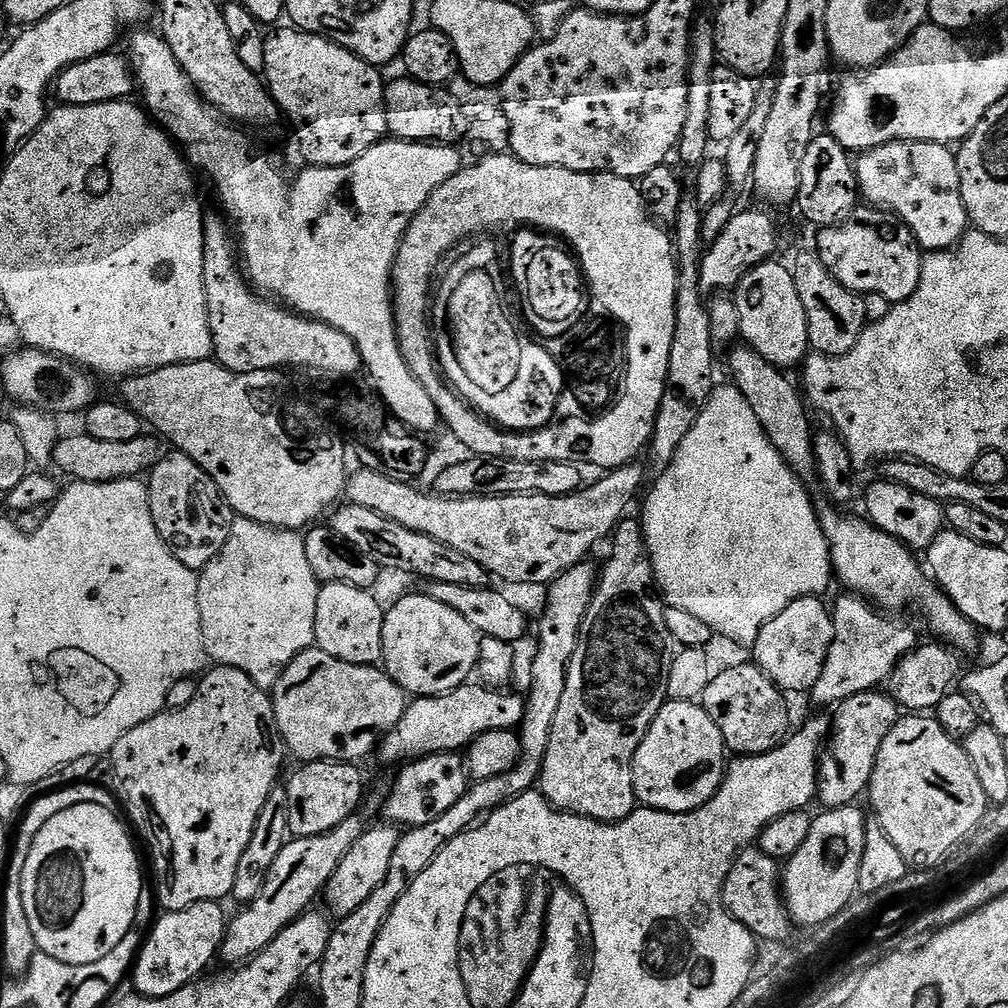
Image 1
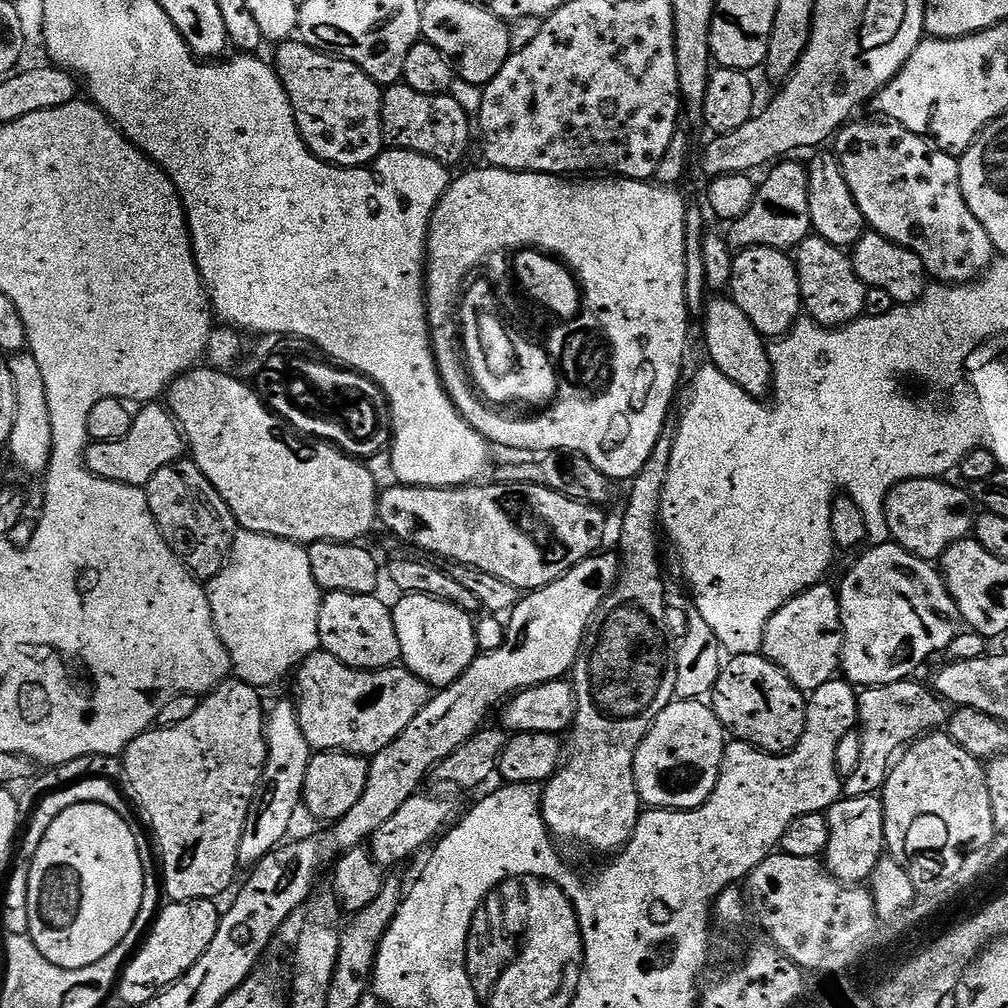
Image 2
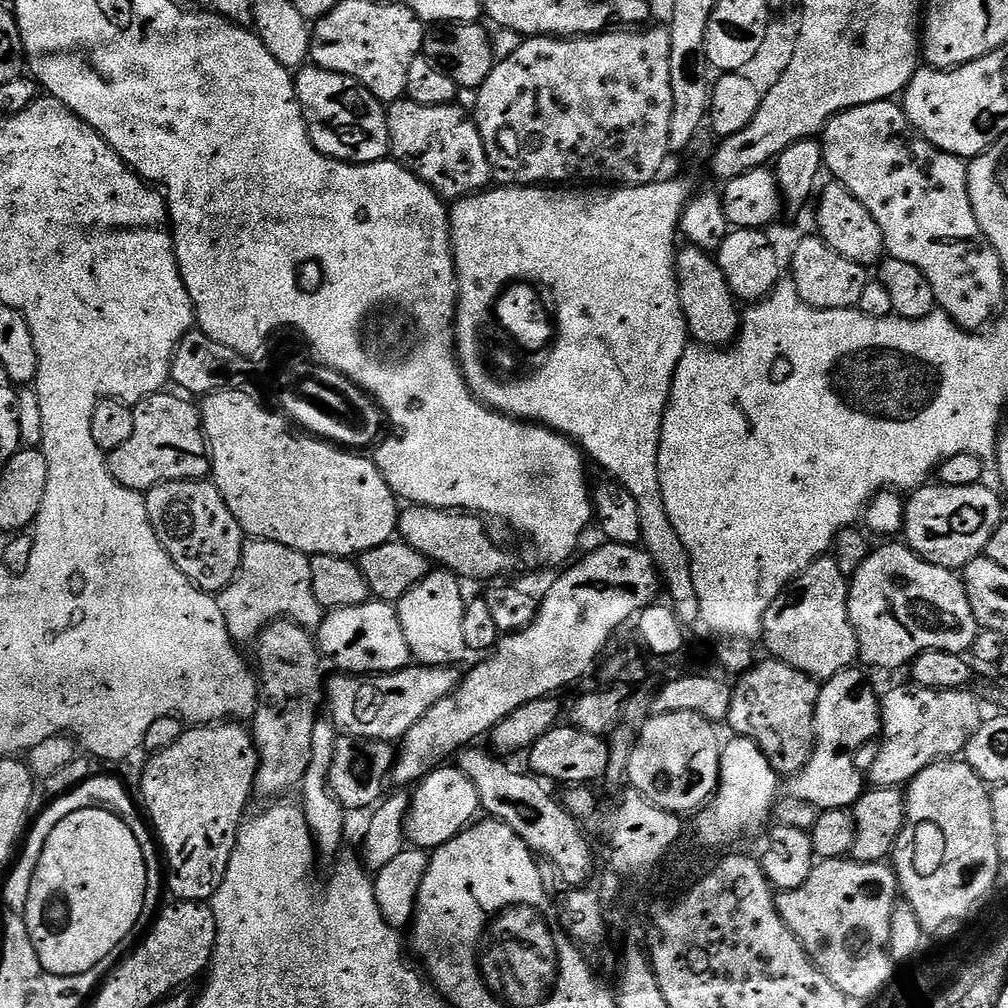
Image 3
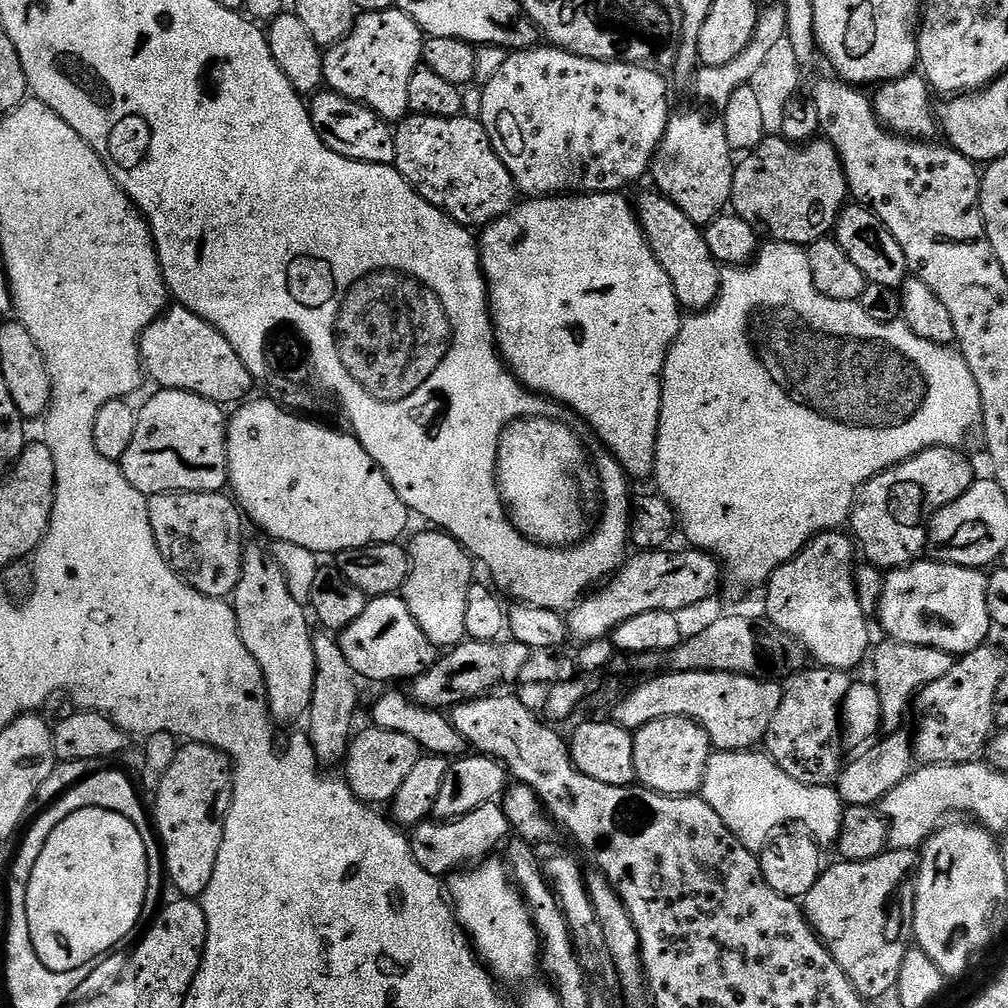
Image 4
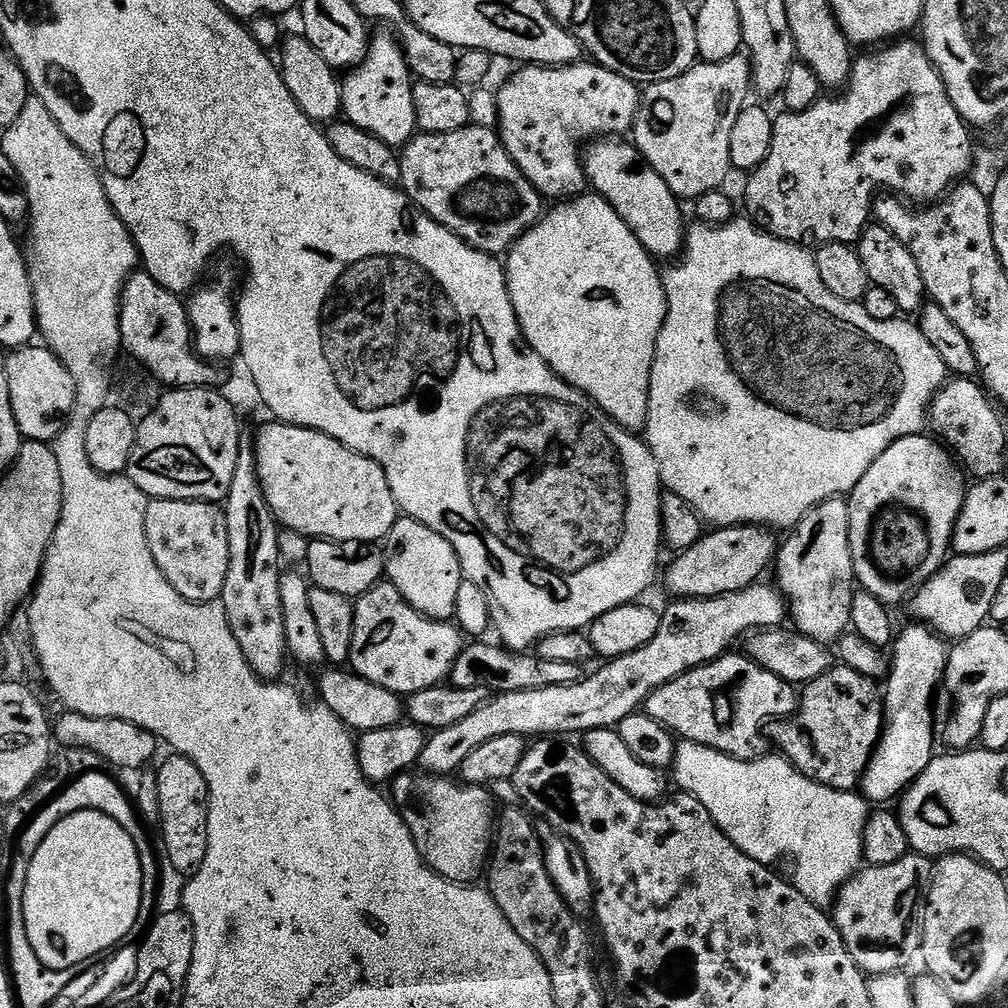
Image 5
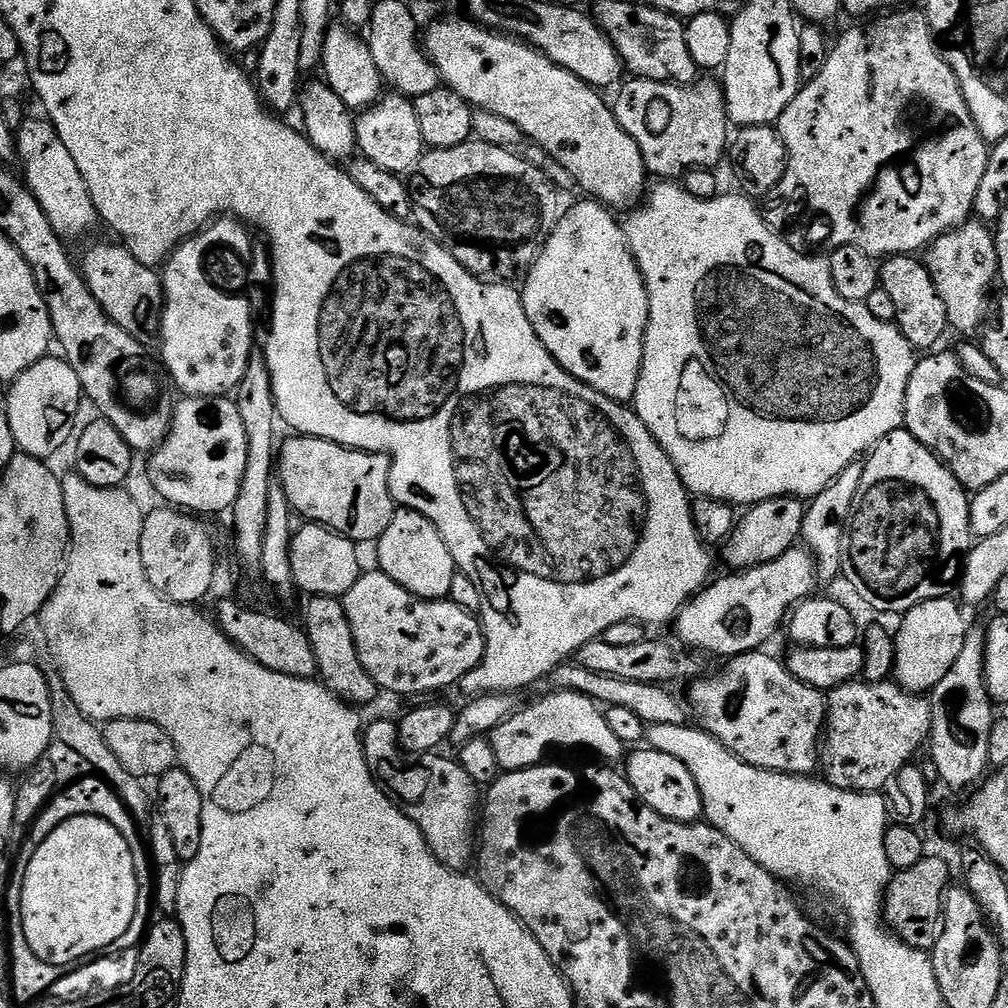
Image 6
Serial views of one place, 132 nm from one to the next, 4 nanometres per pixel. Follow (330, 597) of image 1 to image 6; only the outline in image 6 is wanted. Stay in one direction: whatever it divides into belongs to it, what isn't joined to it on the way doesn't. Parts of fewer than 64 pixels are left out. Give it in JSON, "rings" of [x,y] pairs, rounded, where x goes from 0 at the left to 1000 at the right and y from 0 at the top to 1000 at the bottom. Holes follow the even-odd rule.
{"rings":[[[376,565],[362,566],[347,581],[340,592],[343,613],[347,613],[347,625],[351,625],[351,641],[355,641],[355,653],[371,673],[374,684],[394,687],[397,690],[413,690],[416,687],[437,687],[439,683],[455,680],[462,668],[471,665],[480,653],[480,624],[477,616],[447,593],[417,595],[407,589],[395,577]]]}

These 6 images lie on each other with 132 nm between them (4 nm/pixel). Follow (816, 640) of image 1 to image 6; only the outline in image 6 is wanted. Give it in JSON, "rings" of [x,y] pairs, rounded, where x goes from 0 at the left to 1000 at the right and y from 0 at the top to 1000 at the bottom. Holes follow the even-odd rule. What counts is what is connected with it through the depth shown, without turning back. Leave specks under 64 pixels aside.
{"rings":[[[850,458],[839,462],[827,478],[823,478],[811,492],[805,493],[798,505],[798,517],[794,531],[797,539],[810,556],[810,569],[814,576],[832,572],[835,567],[839,521],[845,511],[845,503],[851,490],[851,482],[857,469],[856,459]]]}

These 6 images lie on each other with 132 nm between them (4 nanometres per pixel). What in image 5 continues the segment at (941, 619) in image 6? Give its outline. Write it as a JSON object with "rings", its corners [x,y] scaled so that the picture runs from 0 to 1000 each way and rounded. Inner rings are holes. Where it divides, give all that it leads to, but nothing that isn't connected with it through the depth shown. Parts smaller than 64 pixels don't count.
{"rings":[[[917,621],[909,622],[913,623],[901,623],[894,631],[892,628],[888,640],[889,660],[884,660],[879,671],[879,675],[885,678],[885,684],[879,687],[879,694],[882,699],[889,698],[889,703],[880,707],[879,725],[869,740],[869,747],[861,757],[861,763],[857,765],[855,789],[869,800],[880,799],[877,798],[880,794],[888,795],[911,773],[915,764],[923,760],[925,751],[931,746],[929,714],[925,711],[925,689],[937,671],[937,662],[941,662],[942,643],[937,640],[939,638],[928,626]],[[905,642],[909,642],[906,647]]]}

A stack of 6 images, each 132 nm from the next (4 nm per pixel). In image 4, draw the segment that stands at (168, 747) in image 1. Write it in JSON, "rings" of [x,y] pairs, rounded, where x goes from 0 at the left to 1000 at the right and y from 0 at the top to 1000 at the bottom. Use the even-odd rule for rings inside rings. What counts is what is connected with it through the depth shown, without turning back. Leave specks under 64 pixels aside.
{"rings":[[[189,736],[184,737],[178,743],[173,752],[173,760],[169,760],[169,764],[165,764],[165,768],[161,772],[161,776],[153,784],[155,790],[155,810],[153,806],[153,820],[157,826],[157,832],[161,838],[161,848],[163,851],[163,864],[166,872],[176,881],[178,888],[183,891],[197,891],[202,888],[204,879],[208,879],[208,867],[212,867],[212,859],[216,855],[216,843],[222,834],[222,810],[226,807],[226,801],[230,795],[230,762],[228,755],[221,746],[214,742],[209,742],[206,738],[192,738]]]}

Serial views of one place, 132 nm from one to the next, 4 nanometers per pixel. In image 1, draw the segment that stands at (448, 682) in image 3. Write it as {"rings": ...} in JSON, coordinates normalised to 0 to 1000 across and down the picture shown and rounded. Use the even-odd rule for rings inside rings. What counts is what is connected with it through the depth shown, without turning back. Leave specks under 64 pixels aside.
{"rings":[[[313,641],[282,662],[268,689],[278,732],[298,756],[358,756],[374,745],[381,729],[391,724],[407,697],[380,662],[339,657]]]}

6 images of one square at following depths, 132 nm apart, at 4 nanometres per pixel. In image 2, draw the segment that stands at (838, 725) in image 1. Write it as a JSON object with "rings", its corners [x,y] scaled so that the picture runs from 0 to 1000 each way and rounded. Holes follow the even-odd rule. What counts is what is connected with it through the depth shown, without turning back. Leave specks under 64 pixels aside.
{"rings":[[[905,673],[892,675],[879,681],[858,683],[852,688],[853,747],[849,750],[849,759],[846,760],[845,767],[842,770],[840,767],[836,771],[837,790],[870,789],[876,783],[881,763],[890,747],[902,736],[932,723],[938,717],[938,699],[920,682],[917,684],[915,680],[908,679],[907,676],[908,674]]]}

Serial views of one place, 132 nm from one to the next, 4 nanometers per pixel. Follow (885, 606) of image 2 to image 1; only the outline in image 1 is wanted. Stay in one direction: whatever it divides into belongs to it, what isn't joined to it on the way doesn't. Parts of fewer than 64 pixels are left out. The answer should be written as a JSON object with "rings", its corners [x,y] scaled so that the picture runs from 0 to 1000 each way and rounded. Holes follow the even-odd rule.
{"rings":[[[837,589],[829,603],[827,599],[827,633],[819,649],[819,661],[815,661],[812,677],[808,677],[804,693],[810,698],[831,700],[839,692],[847,692],[847,688],[872,684],[891,657],[911,639],[908,625],[893,611],[896,610],[882,609],[866,601],[852,589]]]}

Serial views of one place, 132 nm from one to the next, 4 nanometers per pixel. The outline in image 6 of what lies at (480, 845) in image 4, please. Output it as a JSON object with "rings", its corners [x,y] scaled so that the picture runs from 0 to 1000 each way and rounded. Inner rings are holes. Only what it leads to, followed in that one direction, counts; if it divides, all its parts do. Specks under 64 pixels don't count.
{"rings":[[[373,714],[369,719],[362,721],[359,726],[361,735],[361,751],[369,771],[373,773],[379,785],[384,788],[415,819],[415,823],[423,831],[425,842],[444,861],[453,863],[463,862],[463,857],[470,853],[470,846],[474,841],[474,799],[477,797],[477,787],[474,779],[462,768],[462,764],[451,753],[443,754],[440,748],[405,748],[395,737],[395,722],[385,714]]]}

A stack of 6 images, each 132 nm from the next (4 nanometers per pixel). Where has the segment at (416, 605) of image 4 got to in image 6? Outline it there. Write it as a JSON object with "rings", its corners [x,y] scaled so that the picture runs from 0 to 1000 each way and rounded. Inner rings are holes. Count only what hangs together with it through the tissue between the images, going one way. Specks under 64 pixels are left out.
{"rings":[[[394,503],[387,522],[372,537],[376,566],[417,595],[438,595],[444,591],[446,577],[454,564],[438,530],[419,510],[409,504]]]}

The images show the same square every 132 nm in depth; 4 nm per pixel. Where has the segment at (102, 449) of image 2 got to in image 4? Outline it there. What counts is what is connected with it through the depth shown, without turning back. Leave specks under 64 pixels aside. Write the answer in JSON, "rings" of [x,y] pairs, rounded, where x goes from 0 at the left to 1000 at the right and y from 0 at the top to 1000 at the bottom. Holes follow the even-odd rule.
{"rings":[[[155,387],[155,390],[144,399],[143,402],[138,402],[135,411],[135,422],[133,423],[133,436],[129,438],[129,446],[125,446],[125,450],[117,458],[119,465],[123,467],[123,472],[129,478],[129,482],[133,482],[138,488],[144,492],[156,492],[162,488],[222,488],[226,480],[226,447],[224,446],[224,438],[226,438],[226,423],[224,420],[223,406],[206,398],[202,394],[197,394],[196,391],[188,391],[181,387]]]}

